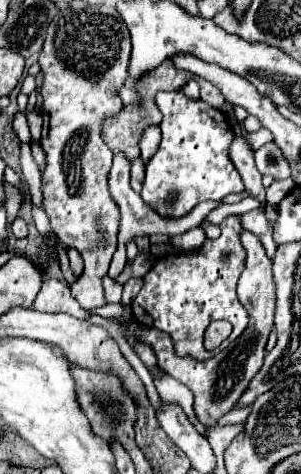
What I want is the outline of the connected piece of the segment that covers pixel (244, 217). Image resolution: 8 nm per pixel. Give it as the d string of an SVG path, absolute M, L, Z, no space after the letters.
M250 210L250 212L246 212L246 214L240 214L238 218L240 218L240 224L242 224L246 230L254 232L256 236L260 236L260 242L264 244L267 256L272 259L277 245L274 240L272 240L272 228L268 226L268 220L266 220L264 212L262 212L262 210Z

